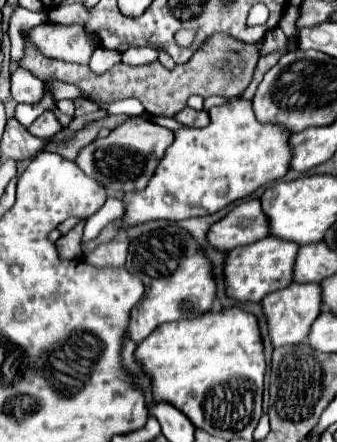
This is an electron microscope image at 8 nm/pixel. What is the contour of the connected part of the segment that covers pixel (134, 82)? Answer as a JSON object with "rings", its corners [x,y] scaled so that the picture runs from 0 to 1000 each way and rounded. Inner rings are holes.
{"rings":[[[635,77],[588,113],[588,122],[576,122],[552,145],[522,149],[516,158],[493,158],[475,140],[457,140],[439,149],[409,149],[409,154],[392,154],[392,149],[374,149],[356,140],[309,167],[279,167],[261,149],[208,145],[208,140],[196,145],[196,140],[154,136],[154,131],[113,122],[107,113],[95,113],[95,104],[77,86],[77,122],[53,149],[89,158],[119,181],[166,176],[184,186],[208,186],[208,190],[231,195],[261,222],[285,229],[329,233],[377,222],[409,222],[445,258],[516,262],[552,240],[552,226],[570,213],[593,213],[605,222],[617,222],[617,217],[677,217],[677,222],[712,217],[748,181],[748,163],[766,140],[766,113],[772,113],[772,100],[724,100],[724,95],[700,95],[694,86],[682,86],[671,77]]]}

